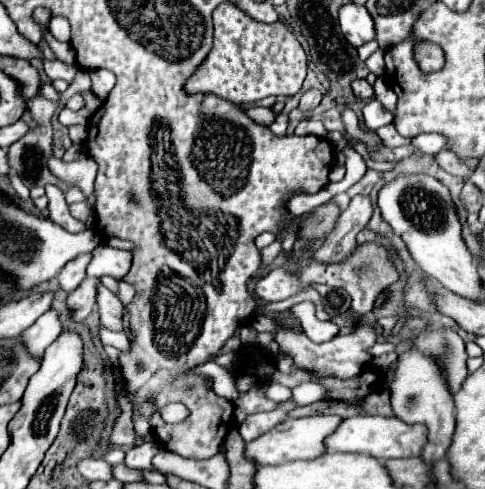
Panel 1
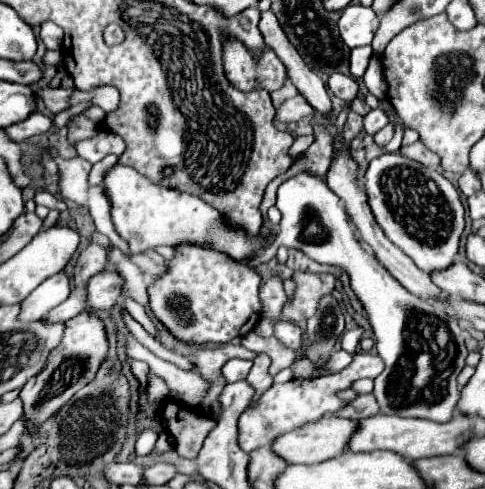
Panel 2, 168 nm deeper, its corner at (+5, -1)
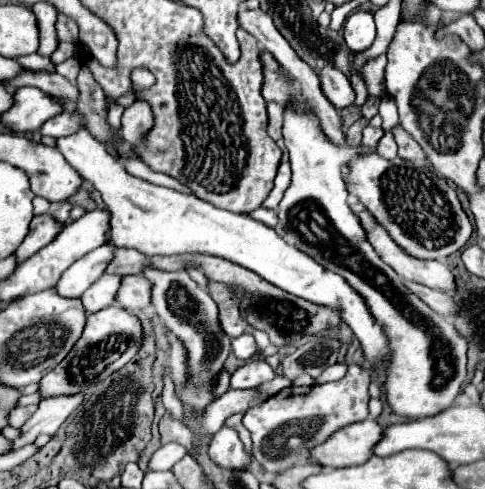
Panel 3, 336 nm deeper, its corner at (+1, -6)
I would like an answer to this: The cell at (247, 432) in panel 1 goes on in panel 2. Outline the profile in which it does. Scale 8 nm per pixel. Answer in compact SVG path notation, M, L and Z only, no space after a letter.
M358 351L354 355L352 363L346 369L342 369L340 373L326 375L326 377L320 377L320 379L292 379L288 383L272 385L268 391L264 391L264 395L256 401L256 405L248 407L240 415L240 423L238 423L240 447L244 447L246 453L260 449L260 447L270 447L272 441L278 439L280 435L284 435L284 433L288 433L296 427L302 427L306 423L318 421L324 415L336 413L338 409L348 405L348 401L342 401L338 397L340 391L350 389L352 383L362 379L362 377L370 377L370 379L378 377L382 373L382 369L384 369L384 363L378 355Z

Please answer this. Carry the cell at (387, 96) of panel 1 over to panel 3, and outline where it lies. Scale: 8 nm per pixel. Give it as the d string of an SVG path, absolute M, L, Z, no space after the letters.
M284 110L282 134L292 164L292 182L286 188L284 198L278 206L278 218L286 228L286 242L296 246L316 262L320 262L330 272L340 274L364 298L372 318L382 326L382 332L390 348L390 360L384 368L386 372L384 394L392 412L404 418L430 418L448 410L454 404L454 398L460 392L462 382L466 378L468 340L464 340L464 336L454 328L450 320L434 312L404 286L404 280L394 272L394 268L390 268L372 248L372 244L366 238L366 230L360 224L360 218L348 206L348 190L346 190L346 182L342 180L342 166L363 153L372 153L375 150L362 145L336 148L318 130L316 118L312 114L298 114L294 110Z

